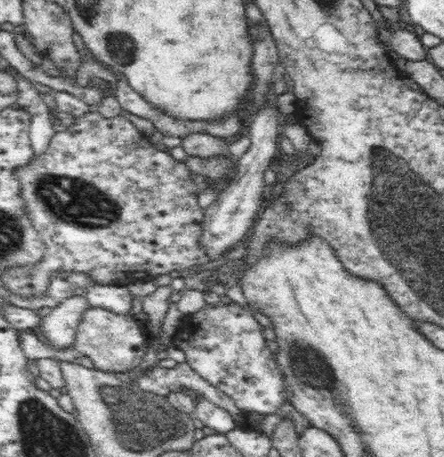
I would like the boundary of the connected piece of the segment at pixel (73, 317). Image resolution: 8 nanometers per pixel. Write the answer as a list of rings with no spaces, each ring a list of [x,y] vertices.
[[[84,295],[69,296],[42,318],[35,332],[52,348],[61,350],[74,347],[77,326],[82,314],[90,307]]]

